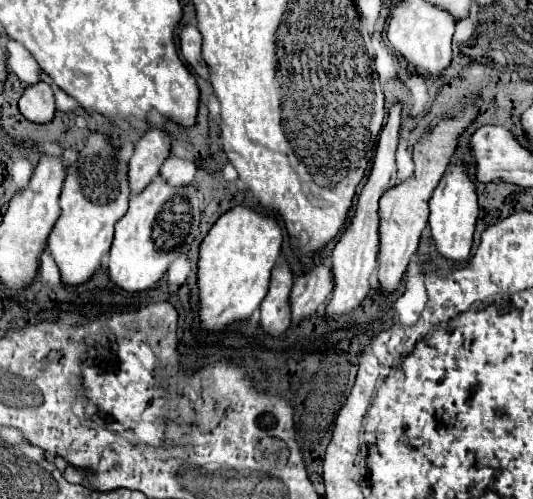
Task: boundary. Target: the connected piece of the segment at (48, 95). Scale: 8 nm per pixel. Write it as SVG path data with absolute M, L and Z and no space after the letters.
M38 81L24 89L20 97L20 113L34 123L48 123L54 117L54 93L48 83Z

